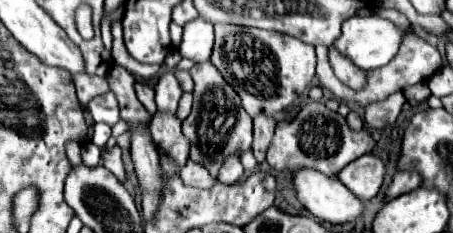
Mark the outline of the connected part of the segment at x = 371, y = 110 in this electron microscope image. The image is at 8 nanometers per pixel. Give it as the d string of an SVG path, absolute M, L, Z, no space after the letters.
M394 92L394 94L388 96L388 100L380 100L378 104L368 104L366 106L366 114L364 114L366 126L382 130L384 126L394 124L404 102L406 102L404 94L402 92Z

